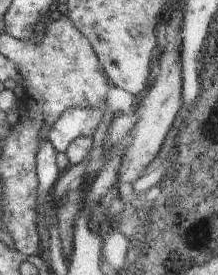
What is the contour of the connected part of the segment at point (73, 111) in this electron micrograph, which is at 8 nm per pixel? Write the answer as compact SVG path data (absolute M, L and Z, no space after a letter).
M69 108L57 118L48 131L48 140L57 152L64 152L78 137L91 139L95 133L103 111L97 108Z

